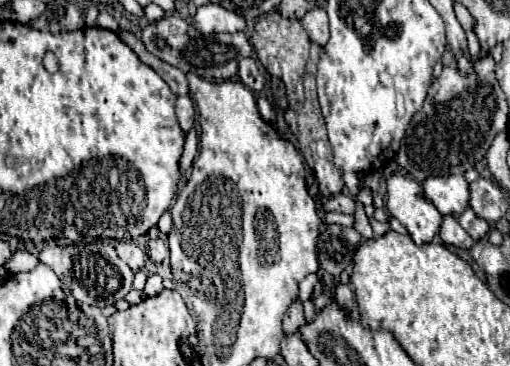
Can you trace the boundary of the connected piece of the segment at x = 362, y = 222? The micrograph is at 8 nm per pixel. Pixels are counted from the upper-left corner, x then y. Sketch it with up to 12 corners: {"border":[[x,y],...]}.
{"border":[[356,202],[356,216],[354,228],[370,240],[372,228],[368,224],[368,216],[364,212],[364,206]]}

